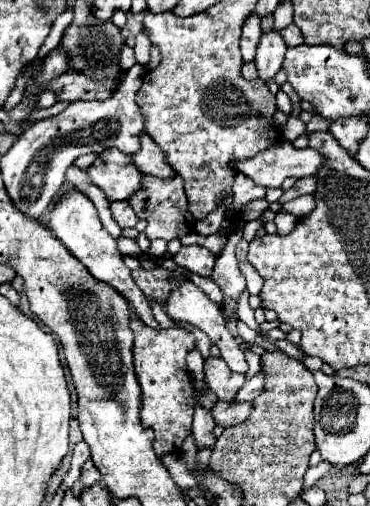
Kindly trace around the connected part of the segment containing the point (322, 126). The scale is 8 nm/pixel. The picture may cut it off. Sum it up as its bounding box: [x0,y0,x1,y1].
[306,115,332,134]

